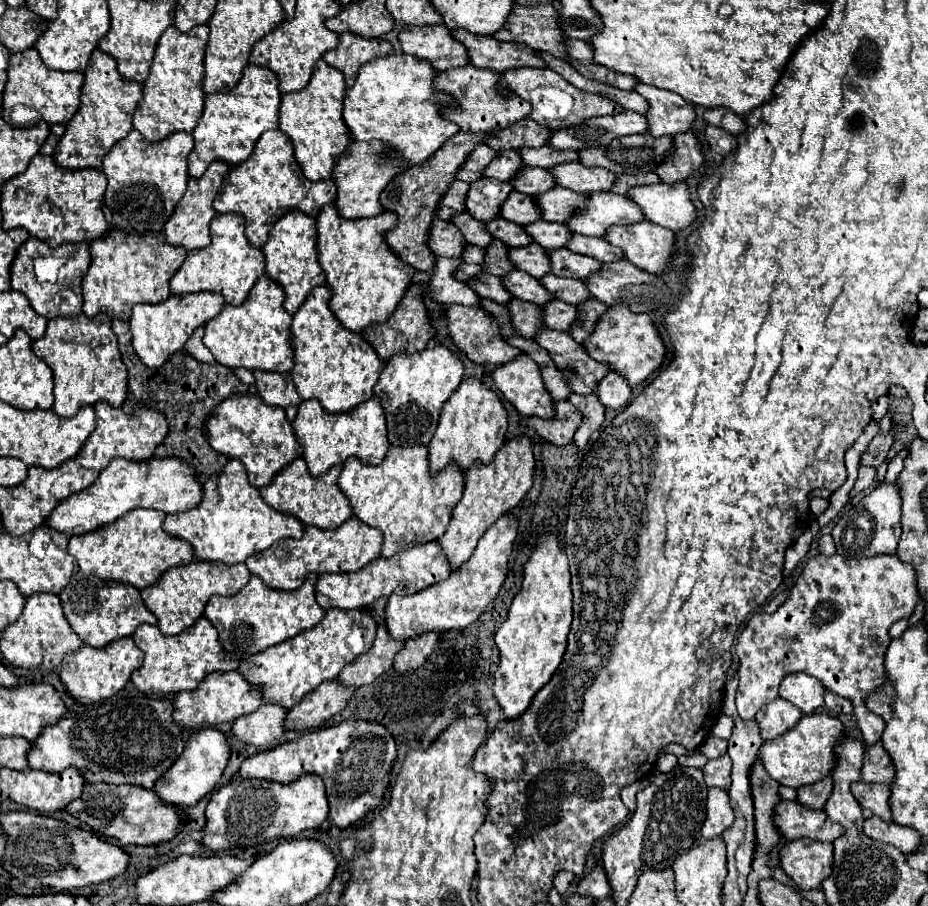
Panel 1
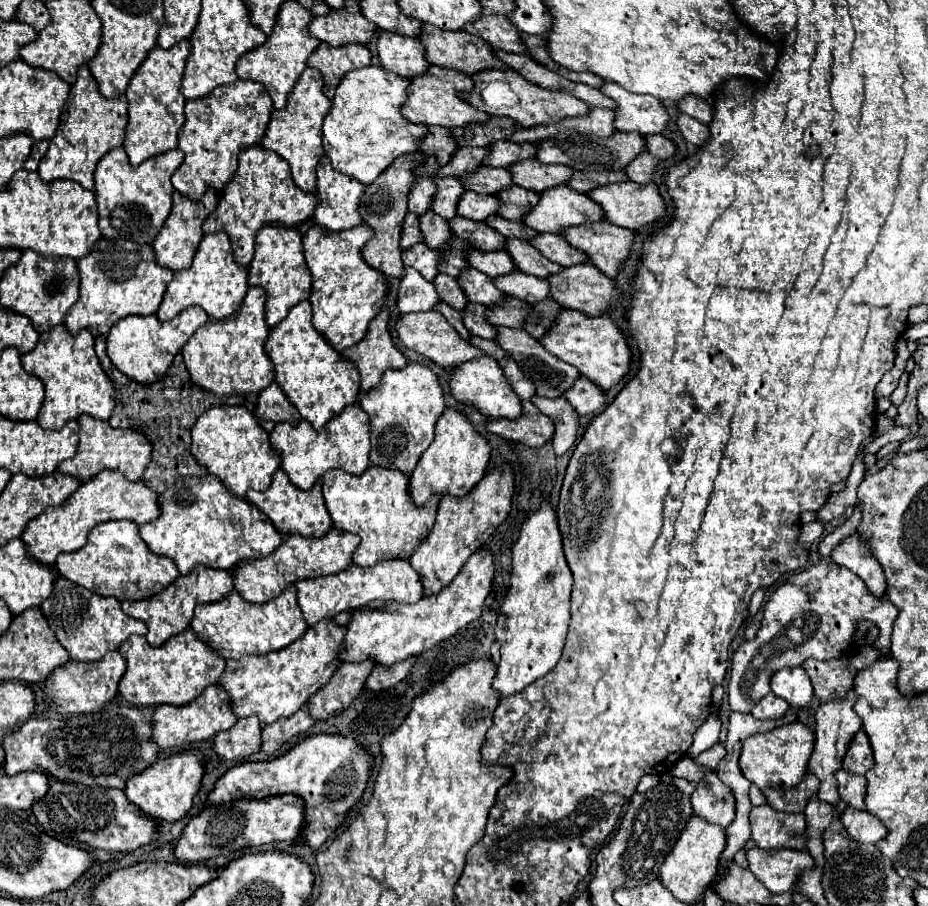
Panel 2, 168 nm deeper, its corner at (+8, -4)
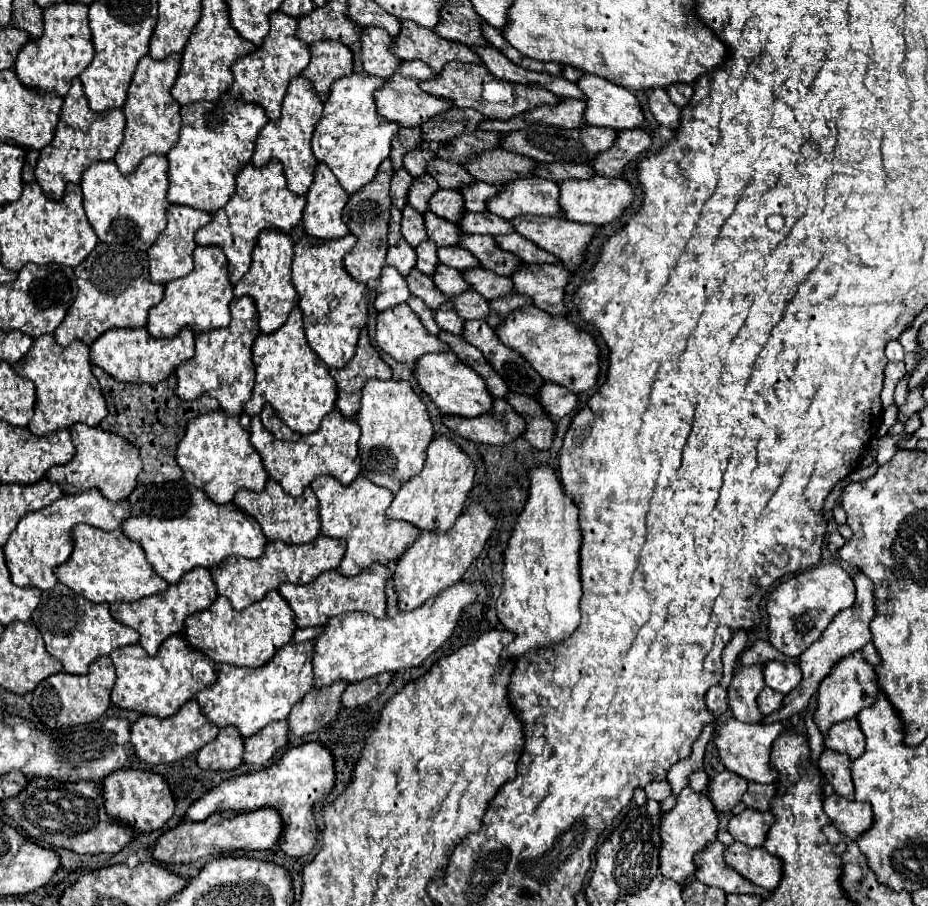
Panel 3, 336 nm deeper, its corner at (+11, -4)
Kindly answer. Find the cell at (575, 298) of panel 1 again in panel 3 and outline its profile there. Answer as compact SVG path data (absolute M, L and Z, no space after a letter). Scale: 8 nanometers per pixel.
M485 268L467 270L463 276L471 284L471 288L477 290L479 294L483 294L487 300L503 298L503 296L515 292L515 284L509 276L499 276L499 274L493 274L491 270L485 270Z

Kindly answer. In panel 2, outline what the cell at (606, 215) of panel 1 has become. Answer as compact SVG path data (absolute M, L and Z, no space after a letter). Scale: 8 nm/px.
M556 186L548 188L546 192L540 192L540 200L532 210L528 210L524 224L542 234L560 232L566 226L600 220L602 208L594 204L586 194L580 194L568 186Z

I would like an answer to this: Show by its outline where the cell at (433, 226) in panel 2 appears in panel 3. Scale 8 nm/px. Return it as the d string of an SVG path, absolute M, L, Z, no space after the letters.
M413 206L403 208L403 224L401 224L403 238L415 248L423 240L427 240L427 230L425 230L425 220L423 214L417 212Z

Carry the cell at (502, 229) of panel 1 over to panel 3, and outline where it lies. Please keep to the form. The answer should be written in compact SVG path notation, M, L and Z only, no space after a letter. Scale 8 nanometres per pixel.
M425 212L423 218L425 218L429 240L433 240L437 246L457 246L461 242L463 230L457 222L445 220L433 212Z

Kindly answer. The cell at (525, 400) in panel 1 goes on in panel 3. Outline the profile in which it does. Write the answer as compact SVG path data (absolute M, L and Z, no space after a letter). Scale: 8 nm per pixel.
M453 352L425 354L421 358L421 362L417 362L415 376L421 384L421 390L425 390L431 396L431 400L439 406L441 414L445 414L445 416L475 418L481 414L489 414L493 410L495 398L491 396L487 382Z

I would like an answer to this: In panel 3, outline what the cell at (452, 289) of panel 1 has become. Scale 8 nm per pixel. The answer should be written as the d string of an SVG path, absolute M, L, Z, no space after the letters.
M385 266L379 286L377 286L377 298L375 298L375 308L379 312L389 310L393 306L399 306L401 302L407 302L409 298L409 288L405 276L393 266Z

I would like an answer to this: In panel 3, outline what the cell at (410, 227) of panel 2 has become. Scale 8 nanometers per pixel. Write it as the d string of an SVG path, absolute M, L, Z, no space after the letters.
M393 208L391 210L391 222L389 222L389 244L393 246L393 244L397 244L399 240L403 238L403 234L401 234L401 210L397 210L397 208Z

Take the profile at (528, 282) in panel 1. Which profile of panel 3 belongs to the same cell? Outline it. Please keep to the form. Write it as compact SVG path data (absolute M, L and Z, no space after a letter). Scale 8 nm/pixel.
M439 264L437 266L437 274L433 274L433 282L439 286L439 290L443 290L445 296L453 298L453 296L459 296L467 290L471 290L471 286L465 282L463 274L455 268L449 268L445 264Z

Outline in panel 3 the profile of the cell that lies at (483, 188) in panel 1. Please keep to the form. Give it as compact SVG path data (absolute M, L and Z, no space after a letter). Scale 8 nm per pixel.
M425 174L425 176L417 178L413 182L411 190L409 190L409 196L407 196L409 206L413 206L419 212L427 212L429 210L429 200L437 190L439 190L439 184L431 174Z

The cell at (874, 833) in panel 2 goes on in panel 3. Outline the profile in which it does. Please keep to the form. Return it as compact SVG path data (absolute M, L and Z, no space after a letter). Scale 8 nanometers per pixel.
M833 794L825 798L823 808L833 826L849 840L861 838L873 826L873 810L867 802L849 802Z

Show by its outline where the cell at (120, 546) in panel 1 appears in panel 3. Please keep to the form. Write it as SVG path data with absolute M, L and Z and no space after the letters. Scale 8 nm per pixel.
M79 524L73 530L75 548L69 560L55 568L55 576L61 584L69 586L77 594L83 594L91 602L135 602L145 596L167 590L167 582L155 574L149 566L139 542L129 540L123 530L101 530L87 524Z

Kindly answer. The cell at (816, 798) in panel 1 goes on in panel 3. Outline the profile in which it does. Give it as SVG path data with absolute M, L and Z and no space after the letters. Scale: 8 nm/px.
M749 782L747 792L743 794L743 802L747 804L747 808L769 812L771 810L771 800L773 800L775 794L777 794L777 784Z

